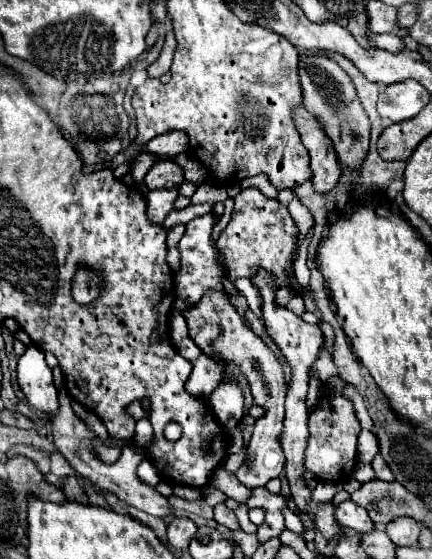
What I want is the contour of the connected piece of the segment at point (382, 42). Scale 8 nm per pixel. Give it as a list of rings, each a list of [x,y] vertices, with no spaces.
[[[371,34],[369,36],[371,42],[377,46],[377,48],[385,48],[385,50],[393,50],[393,52],[399,52],[405,44],[403,40],[399,40],[395,34]]]

